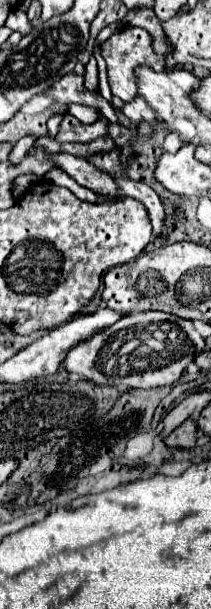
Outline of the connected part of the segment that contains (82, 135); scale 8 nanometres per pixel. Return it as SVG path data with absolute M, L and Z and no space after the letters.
M66 114L62 124L60 124L60 132L56 134L55 139L62 142L90 142L96 140L100 136L108 136L108 120L100 114L100 118L94 124L84 124L78 118L74 118L72 114Z

